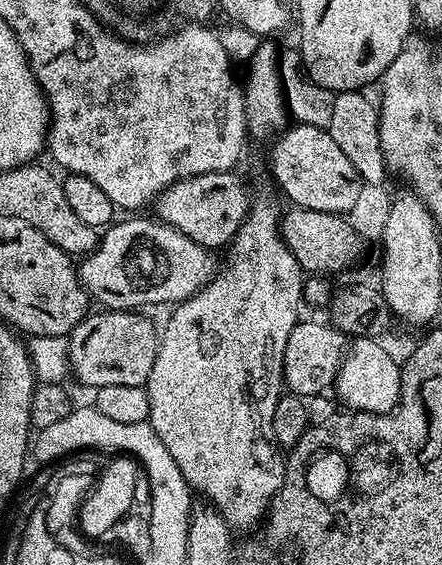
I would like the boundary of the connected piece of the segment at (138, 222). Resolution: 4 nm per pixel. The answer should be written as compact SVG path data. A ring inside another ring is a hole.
M125 216L125 219L114 221L100 235L96 248L84 255L79 262L79 277L85 291L89 293L98 307L107 310L132 310L145 308L141 306L161 306L164 302L176 304L187 301L192 294L199 292L212 280L215 273L214 255L205 247L195 244L183 232L171 228L165 222L153 218Z

